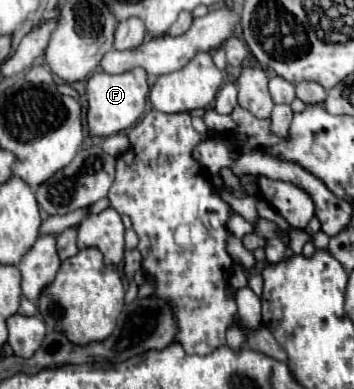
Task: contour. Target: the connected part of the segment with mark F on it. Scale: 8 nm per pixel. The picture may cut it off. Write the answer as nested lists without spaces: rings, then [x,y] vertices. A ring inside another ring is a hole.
[[[133,69],[121,75],[109,75],[97,71],[87,81],[87,127],[91,137],[109,137],[117,135],[123,129],[129,129],[141,119],[149,95],[147,73],[143,69]]]

